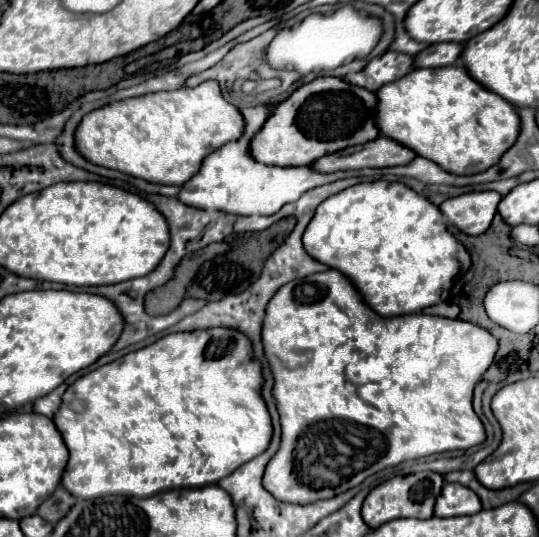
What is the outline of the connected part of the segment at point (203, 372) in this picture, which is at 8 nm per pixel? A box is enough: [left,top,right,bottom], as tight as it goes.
[54,328,272,500]

